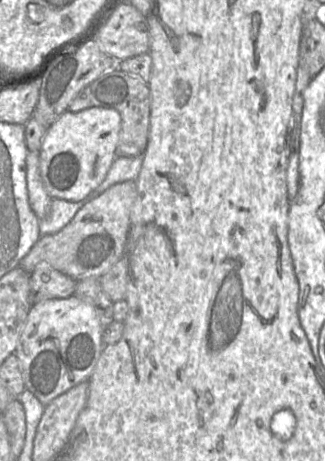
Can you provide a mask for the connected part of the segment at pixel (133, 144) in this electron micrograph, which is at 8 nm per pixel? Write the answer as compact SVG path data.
M114 69L101 75L82 89L68 106L71 112L79 112L90 107L105 107L115 109L121 116L121 129L117 145L117 156L143 155L148 144L150 128L151 95L147 83L123 72Z

